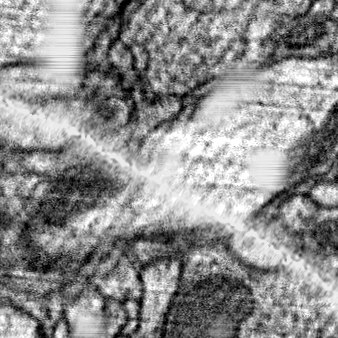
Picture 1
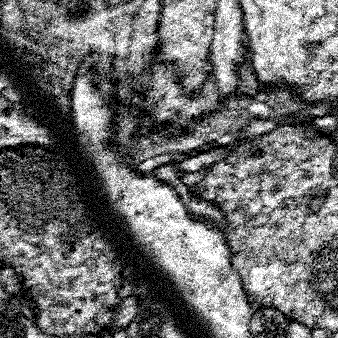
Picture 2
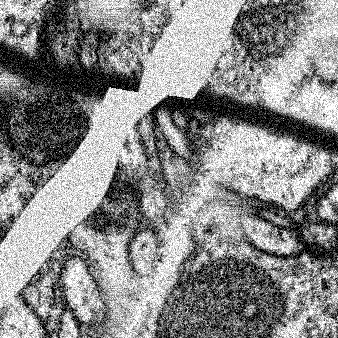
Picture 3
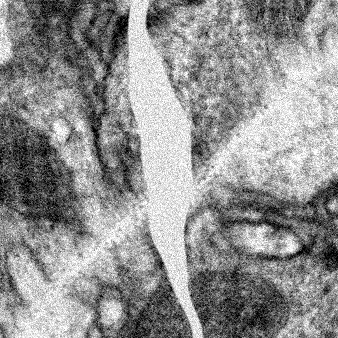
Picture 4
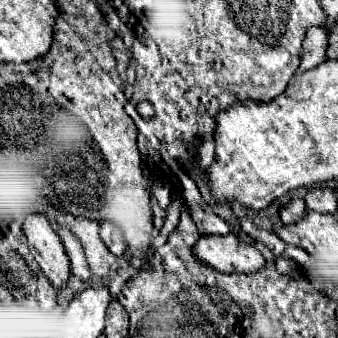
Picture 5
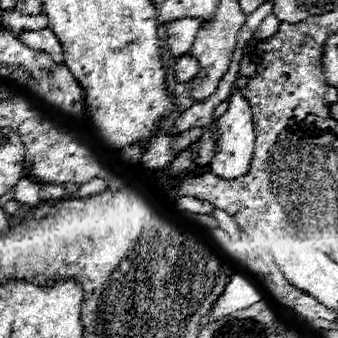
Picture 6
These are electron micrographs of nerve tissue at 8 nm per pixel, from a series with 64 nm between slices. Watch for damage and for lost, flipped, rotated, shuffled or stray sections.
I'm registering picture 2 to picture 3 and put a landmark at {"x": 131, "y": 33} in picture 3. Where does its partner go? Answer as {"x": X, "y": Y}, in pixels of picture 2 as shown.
{"x": 308, "y": 161}

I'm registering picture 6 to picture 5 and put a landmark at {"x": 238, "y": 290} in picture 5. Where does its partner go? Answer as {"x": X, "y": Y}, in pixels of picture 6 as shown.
{"x": 267, "y": 121}

